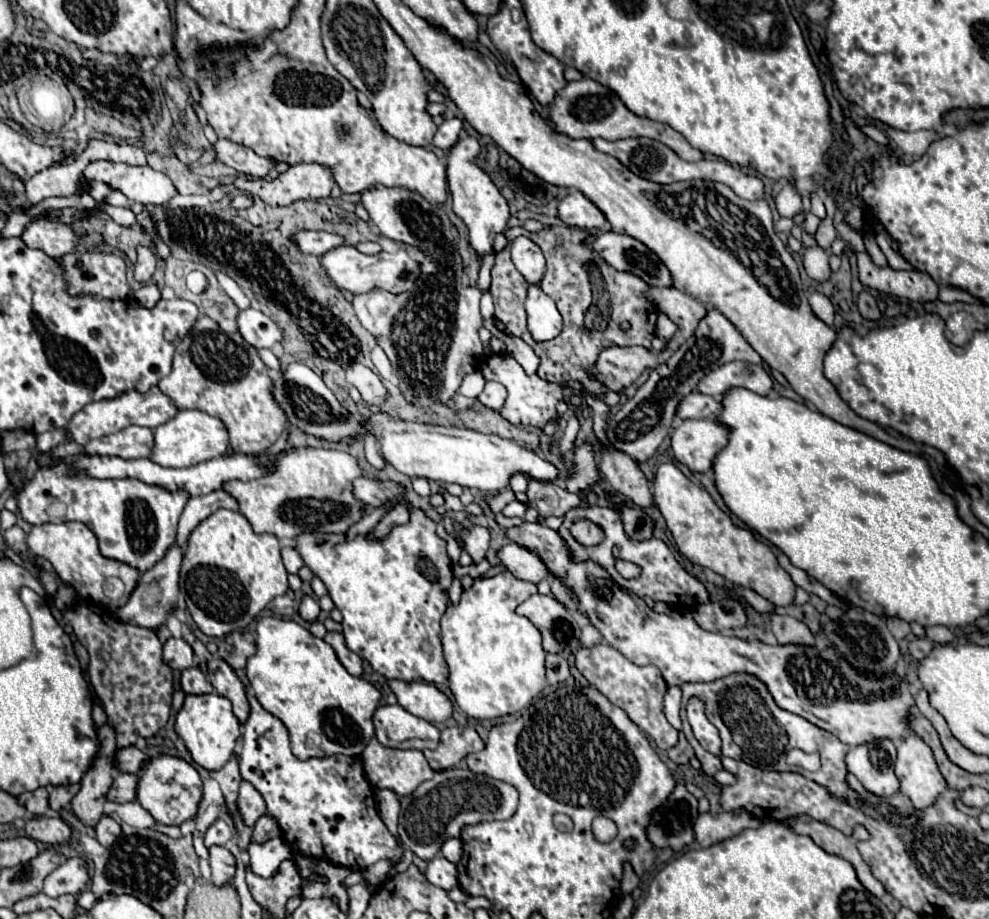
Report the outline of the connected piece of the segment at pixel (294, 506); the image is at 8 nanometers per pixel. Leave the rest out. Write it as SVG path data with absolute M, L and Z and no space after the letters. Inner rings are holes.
M291 446L275 462L273 474L249 482L227 482L225 492L237 498L241 514L257 534L269 532L279 540L295 540L303 532L345 534L349 526L359 522L365 514L365 506L353 496L353 480L359 476L361 466L347 452Z

